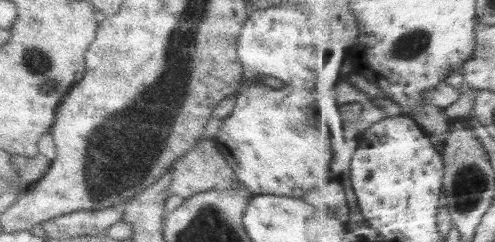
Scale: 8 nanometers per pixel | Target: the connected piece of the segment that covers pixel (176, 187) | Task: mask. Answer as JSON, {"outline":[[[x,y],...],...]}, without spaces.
{"outline":[[[199,139],[185,156],[176,159],[173,169],[172,180],[166,192],[168,195],[180,195],[184,200],[193,197],[196,193],[207,192],[211,189],[227,191],[238,183],[234,171],[225,161],[225,156],[220,153],[220,146],[213,139]]]}

